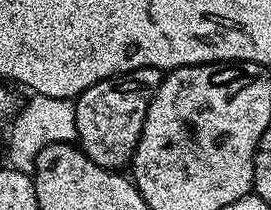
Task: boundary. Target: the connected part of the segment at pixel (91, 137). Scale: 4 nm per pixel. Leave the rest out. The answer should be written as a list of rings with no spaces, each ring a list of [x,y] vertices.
[[[141,68],[138,72],[99,82],[76,97],[76,143],[88,160],[110,170],[124,169],[124,164],[126,167],[132,161],[151,98],[162,79],[162,69]]]

